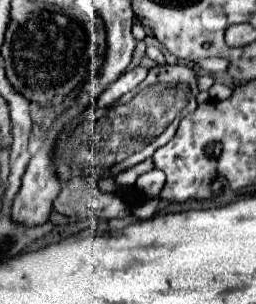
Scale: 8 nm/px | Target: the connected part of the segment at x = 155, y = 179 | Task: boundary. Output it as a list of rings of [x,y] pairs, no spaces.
[[[153,169],[153,171],[145,173],[145,175],[141,175],[141,177],[137,179],[135,187],[137,187],[137,191],[139,191],[141,195],[145,195],[145,197],[159,197],[161,187],[165,187],[165,175],[163,175],[163,171]]]

